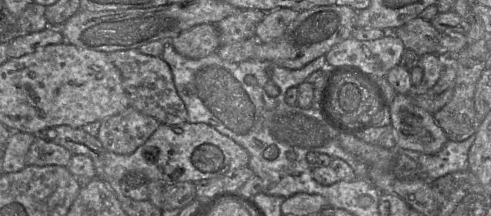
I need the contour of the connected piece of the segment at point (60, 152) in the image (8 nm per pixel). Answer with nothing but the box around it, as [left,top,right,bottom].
[25,136,72,167]

